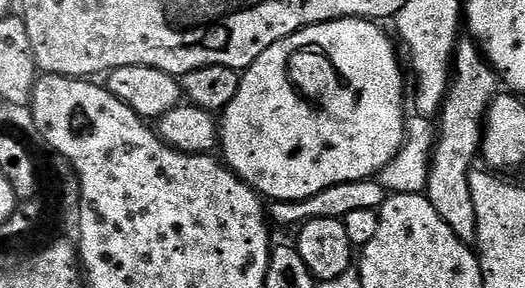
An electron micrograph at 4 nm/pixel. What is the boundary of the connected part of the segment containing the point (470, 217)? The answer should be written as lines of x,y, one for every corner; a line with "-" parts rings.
462,39
456,47
452,83
439,115
437,147
433,150
429,169
427,198
431,206
439,210
443,222
455,230
458,240
462,240
466,246
473,246
477,242
477,219
469,173
474,171
476,164
473,163
479,160
485,116
489,112
489,105
499,95
499,77
486,53
472,39
469,40

